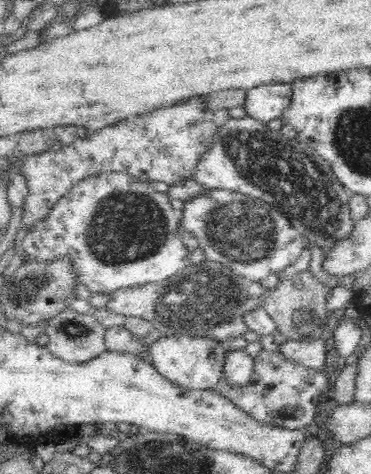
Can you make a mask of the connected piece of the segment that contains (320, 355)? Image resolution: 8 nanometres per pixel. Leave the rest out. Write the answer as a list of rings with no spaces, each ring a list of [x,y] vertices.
[[[321,337],[307,340],[289,340],[279,345],[279,352],[288,360],[295,360],[307,367],[321,368],[327,363],[329,345]]]

